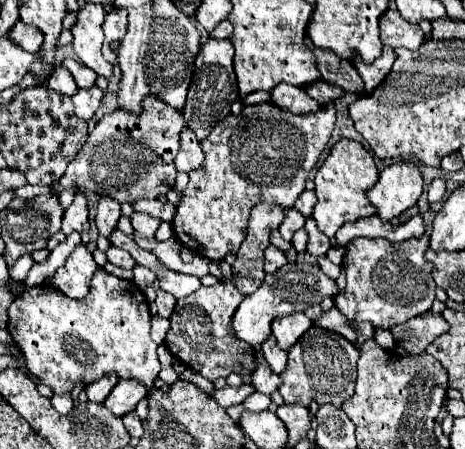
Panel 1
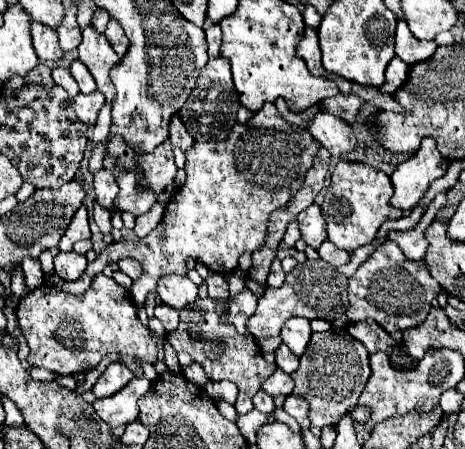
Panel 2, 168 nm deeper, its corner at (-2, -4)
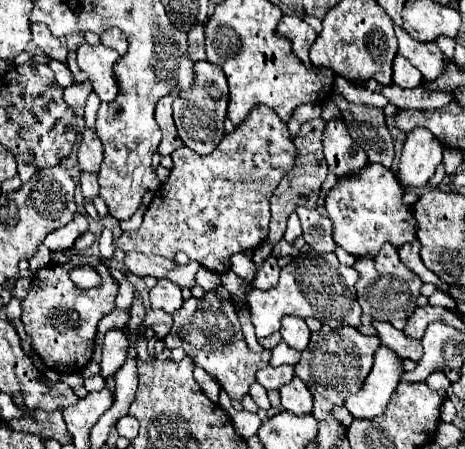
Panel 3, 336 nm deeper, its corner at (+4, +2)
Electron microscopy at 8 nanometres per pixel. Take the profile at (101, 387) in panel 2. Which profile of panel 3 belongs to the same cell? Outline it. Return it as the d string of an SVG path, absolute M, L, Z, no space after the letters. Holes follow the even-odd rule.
M108 330L104 336L104 346L102 346L102 376L108 378L114 372L118 372L118 368L122 368L124 360L126 360L126 348L128 348L128 340L124 330Z

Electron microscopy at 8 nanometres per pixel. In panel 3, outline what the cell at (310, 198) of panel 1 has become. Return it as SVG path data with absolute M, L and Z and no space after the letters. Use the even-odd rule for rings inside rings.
M298 208L296 214L300 216L302 230L304 230L304 240L310 248L314 248L320 254L334 252L336 244L332 240L332 224L326 216L322 216L318 210L308 210L308 208Z

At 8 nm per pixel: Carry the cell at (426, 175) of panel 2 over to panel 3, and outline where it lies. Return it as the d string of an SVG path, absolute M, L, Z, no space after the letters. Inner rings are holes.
M416 128L408 134L402 156L398 180L406 186L426 186L434 176L436 166L442 162L444 146L428 132L428 128Z

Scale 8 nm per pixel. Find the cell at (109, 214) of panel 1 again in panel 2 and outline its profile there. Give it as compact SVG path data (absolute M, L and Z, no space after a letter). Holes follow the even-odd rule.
M102 168L102 170L98 170L94 174L94 192L96 192L96 202L102 208L110 210L112 214L120 212L120 210L116 210L116 204L114 204L116 202L116 194L118 194L118 186L116 186L116 180L114 180L110 170Z

